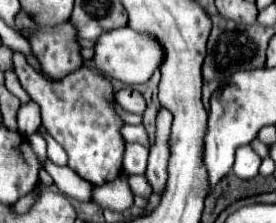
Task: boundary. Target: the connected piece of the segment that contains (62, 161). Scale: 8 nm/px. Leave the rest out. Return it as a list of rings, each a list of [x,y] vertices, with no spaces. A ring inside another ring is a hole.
[[[40,126],[40,132],[46,136],[46,142],[48,142],[48,158],[58,164],[58,166],[66,166],[68,164],[68,158],[66,158],[66,152],[62,146],[58,146],[52,136],[48,136],[48,132],[44,132],[44,126]]]

